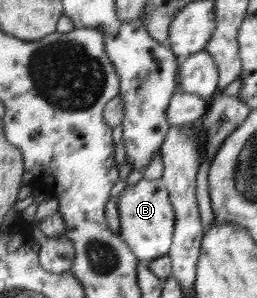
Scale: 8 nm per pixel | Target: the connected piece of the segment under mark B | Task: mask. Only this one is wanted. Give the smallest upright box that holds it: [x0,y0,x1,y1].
[117,179,175,262]

